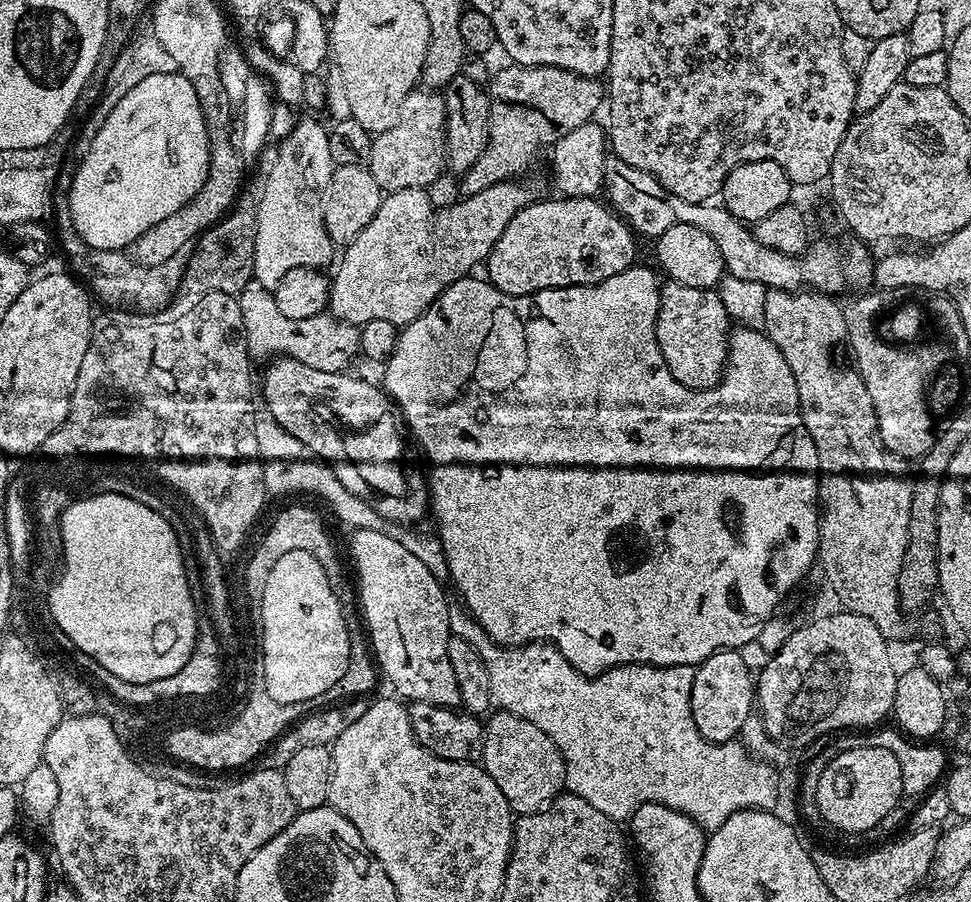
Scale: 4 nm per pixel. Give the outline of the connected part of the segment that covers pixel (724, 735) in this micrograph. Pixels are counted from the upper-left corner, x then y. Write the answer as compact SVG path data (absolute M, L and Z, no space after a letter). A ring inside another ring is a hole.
M721 649L694 670L691 688L691 714L699 732L708 741L724 744L735 739L746 718L753 713L755 701L754 676L737 649Z

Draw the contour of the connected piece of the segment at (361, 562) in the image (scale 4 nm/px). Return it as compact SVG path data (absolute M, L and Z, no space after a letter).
M357 527L353 532L356 532L352 536L352 560L356 563L358 604L383 679L385 676L405 701L421 700L459 709L458 682L454 682L448 657L450 601L444 597L440 585L443 583L402 542L394 542L394 538L378 530Z

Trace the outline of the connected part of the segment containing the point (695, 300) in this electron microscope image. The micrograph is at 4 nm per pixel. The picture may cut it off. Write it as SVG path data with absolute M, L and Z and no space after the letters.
M675 282L665 285L660 288L660 310L656 314L656 341L664 356L664 368L685 389L715 389L730 355L730 317L721 297L707 288Z

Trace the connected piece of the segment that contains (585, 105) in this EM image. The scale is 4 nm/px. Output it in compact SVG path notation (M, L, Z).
M511 62L505 63L505 68L500 68L491 73L490 79L486 86L494 86L494 92L500 94L502 98L512 100L512 106L516 108L526 108L526 110L534 110L534 114L546 116L546 124L548 124L548 132L552 132L552 118L566 124L566 134L570 134L570 130L578 130L578 126L589 123L593 119L592 116L596 111L601 111L602 105L606 100L606 88L603 83L595 76L579 76L570 70L562 70L554 66L522 66Z

